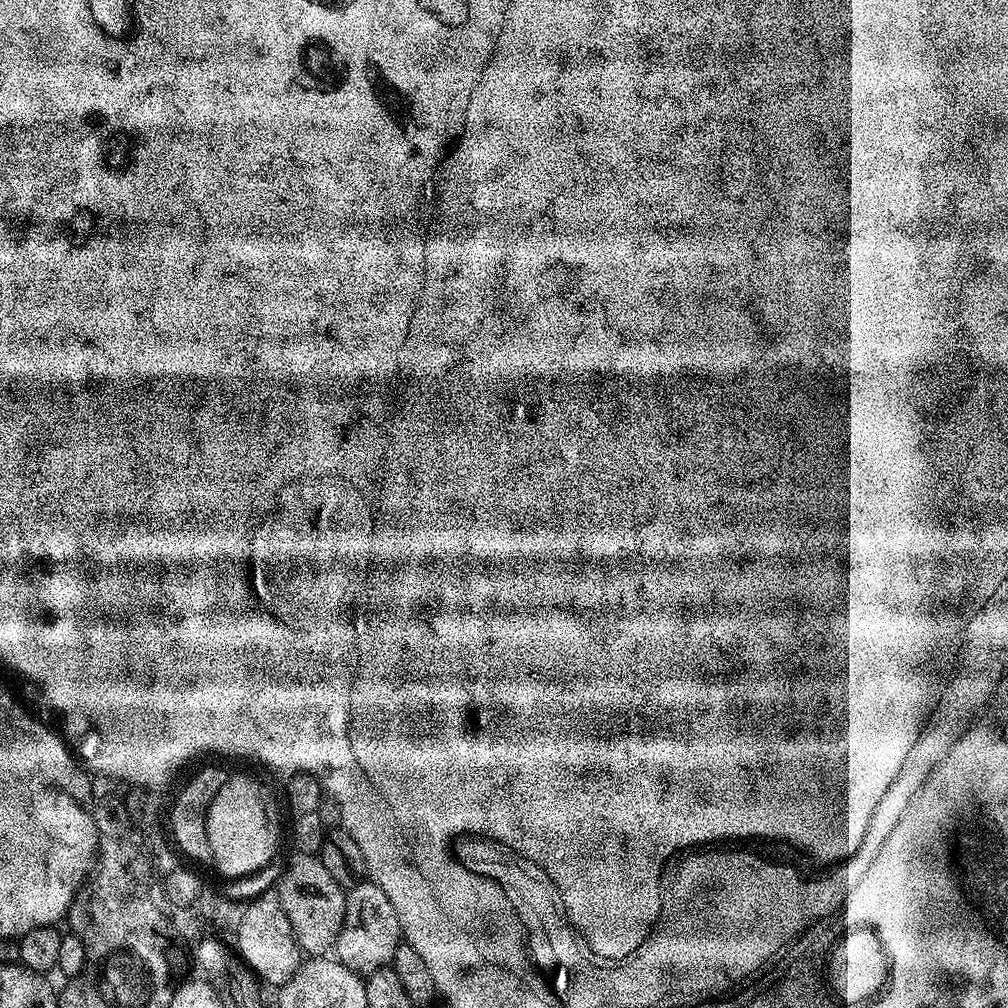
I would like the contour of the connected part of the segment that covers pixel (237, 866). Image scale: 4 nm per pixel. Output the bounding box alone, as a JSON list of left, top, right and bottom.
[206,774,278,876]

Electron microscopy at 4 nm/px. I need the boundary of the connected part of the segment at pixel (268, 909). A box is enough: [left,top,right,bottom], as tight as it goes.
[234,895,302,986]

